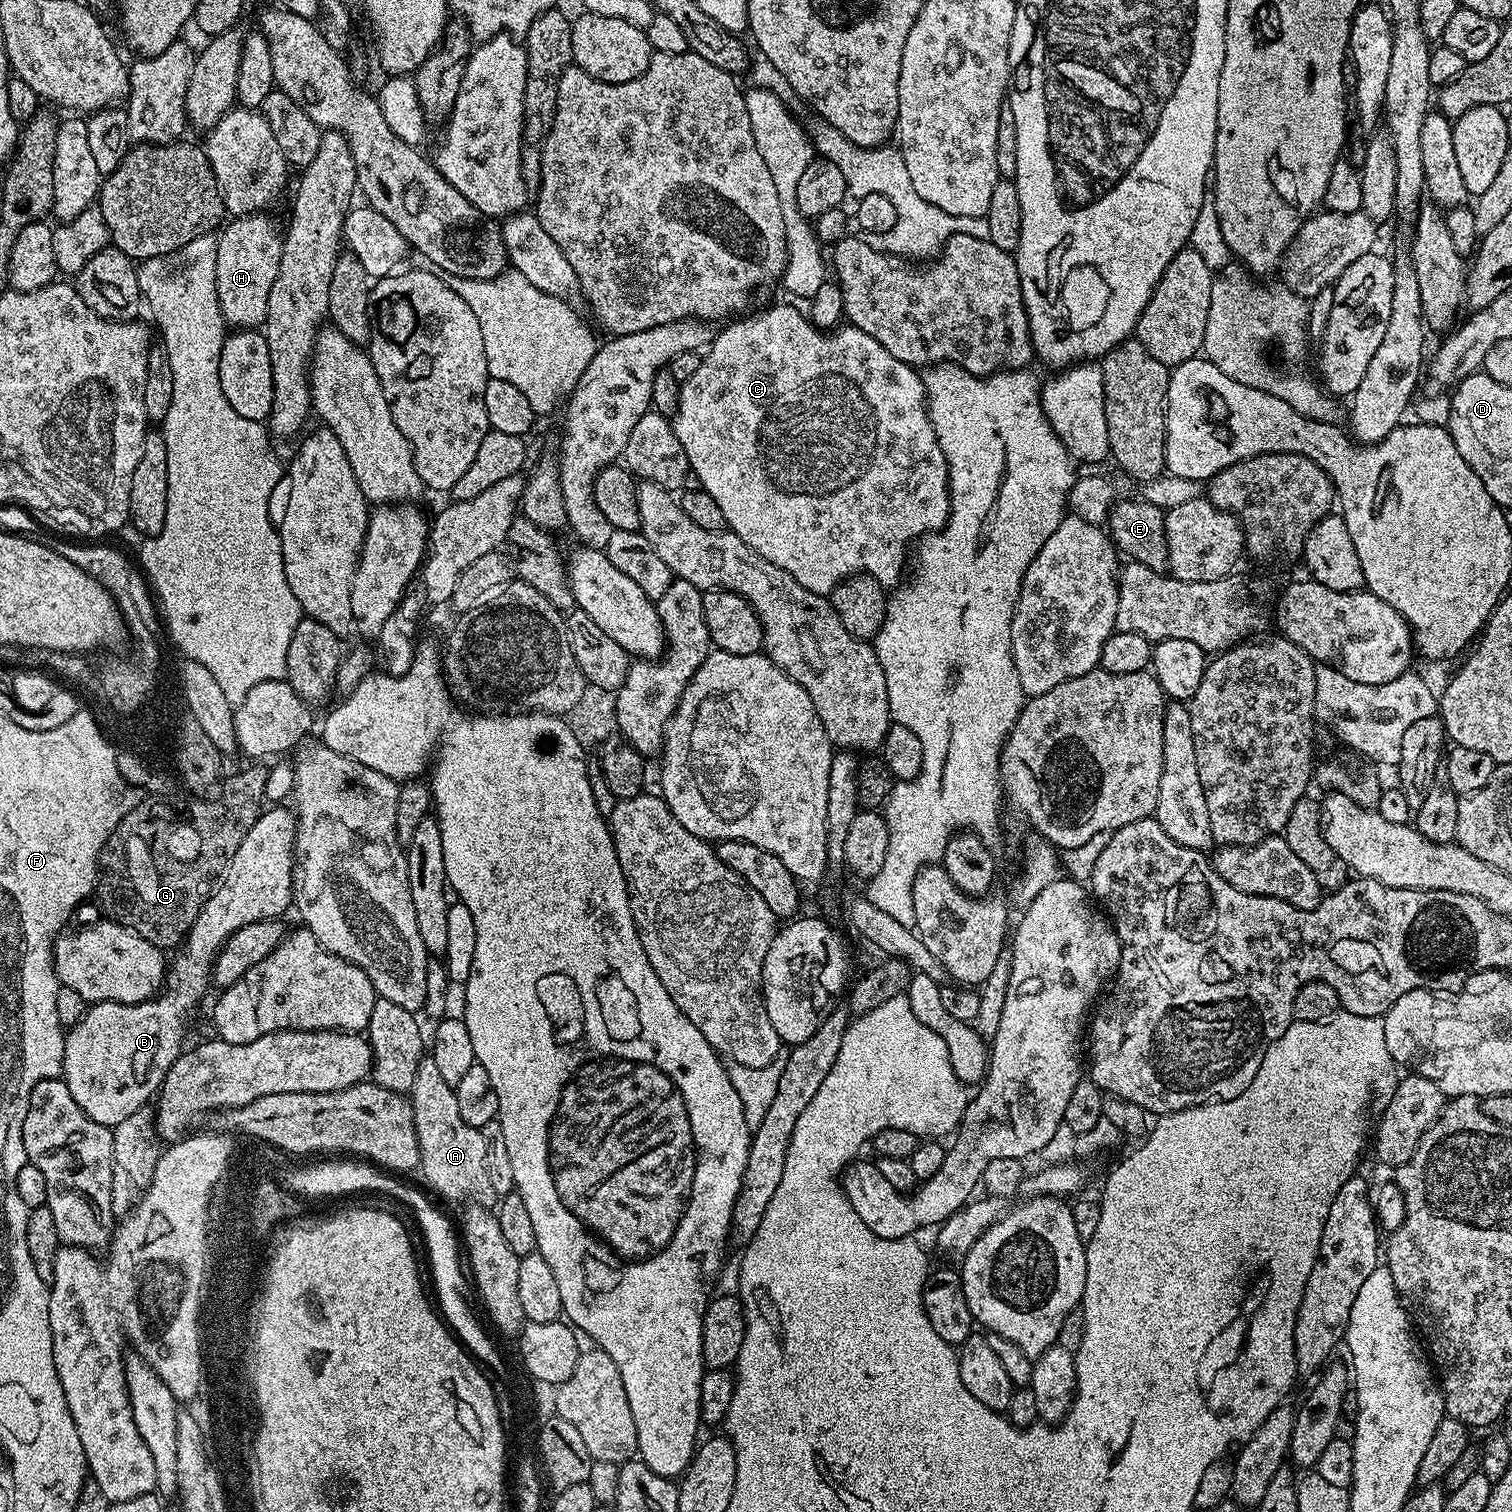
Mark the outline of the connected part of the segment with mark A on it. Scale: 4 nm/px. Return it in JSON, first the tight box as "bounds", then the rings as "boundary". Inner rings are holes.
{"bounds":[410,1058,486,1200],"boundary":[[[430,1058],[421,1060],[418,1074],[414,1074],[410,1103],[420,1147],[419,1171],[424,1172],[429,1186],[438,1195],[456,1200],[460,1196],[460,1184],[472,1184],[475,1180],[485,1179],[486,1142],[483,1131],[462,1122],[456,1089],[442,1079],[438,1066],[434,1066]]]}

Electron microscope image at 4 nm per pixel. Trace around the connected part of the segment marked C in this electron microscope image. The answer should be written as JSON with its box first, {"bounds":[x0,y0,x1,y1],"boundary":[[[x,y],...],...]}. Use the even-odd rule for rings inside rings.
{"bounds":[671,304,952,597],"boundary":[[[776,304],[773,308],[766,309],[761,316],[754,317],[753,320],[744,319],[748,318],[737,319],[735,322],[732,322],[737,322],[737,324],[732,324],[729,328],[722,329],[721,332],[719,329],[715,333],[710,347],[703,353],[698,371],[690,374],[690,378],[680,384],[680,397],[676,403],[676,410],[671,417],[671,422],[678,442],[682,442],[682,450],[686,450],[689,469],[696,475],[698,482],[702,482],[704,492],[710,494],[710,498],[714,498],[714,502],[718,502],[718,507],[722,509],[722,518],[727,531],[734,533],[738,538],[742,538],[742,542],[746,546],[750,546],[750,550],[754,550],[762,558],[766,558],[766,562],[786,570],[786,574],[790,574],[794,578],[794,582],[798,582],[798,586],[806,586],[806,590],[810,590],[819,596],[831,597],[833,590],[839,584],[849,580],[851,576],[859,576],[861,574],[873,576],[879,584],[885,586],[899,585],[902,577],[905,575],[904,563],[907,560],[909,563],[910,549],[913,547],[914,542],[919,541],[930,532],[940,531],[944,527],[945,522],[948,521],[948,513],[952,511],[950,498],[948,497],[948,463],[942,454],[942,446],[938,446],[938,438],[934,434],[934,426],[928,417],[928,400],[924,396],[924,381],[921,373],[906,362],[898,362],[894,358],[894,354],[890,354],[890,350],[886,350],[886,346],[882,346],[882,342],[878,342],[870,334],[866,334],[862,330],[851,326],[844,326],[839,330],[818,330],[801,309],[799,312],[798,309],[791,308],[788,304]]]}

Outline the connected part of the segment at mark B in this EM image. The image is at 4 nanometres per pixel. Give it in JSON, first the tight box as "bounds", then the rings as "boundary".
{"bounds":[62,806,296,1129],"boundary":[[[284,806],[269,808],[272,808],[269,812],[261,811],[257,815],[254,826],[250,826],[238,850],[234,850],[234,858],[230,858],[230,862],[224,867],[212,895],[202,906],[192,927],[188,929],[182,941],[185,952],[176,961],[171,961],[163,991],[140,1004],[102,1002],[91,1005],[82,1019],[73,1028],[67,1029],[64,1038],[62,1079],[74,1102],[78,1102],[81,1110],[95,1124],[104,1124],[107,1128],[113,1129],[118,1122],[126,1122],[130,1114],[145,1107],[159,1093],[164,1076],[185,1047],[184,1027],[188,1024],[188,1015],[195,1010],[204,987],[209,987],[212,964],[216,961],[216,955],[222,945],[230,938],[230,934],[234,934],[247,924],[283,917],[283,912],[290,908],[296,851],[296,818],[289,809],[287,812]]]}

